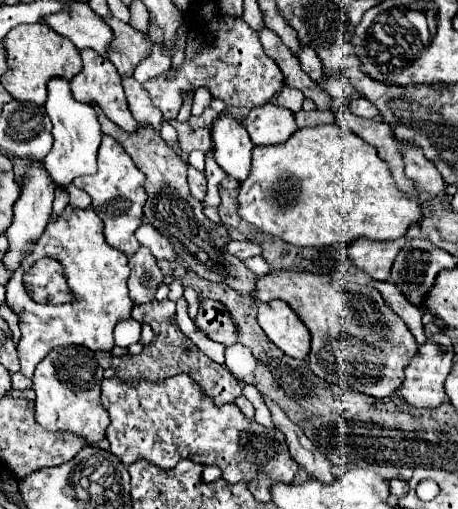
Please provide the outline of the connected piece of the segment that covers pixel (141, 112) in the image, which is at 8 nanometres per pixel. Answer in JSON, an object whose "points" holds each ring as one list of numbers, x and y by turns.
{"points":[[127,77,127,79,123,79,123,87,125,87,125,95,127,95,129,109,131,109,133,117,141,125,149,125,151,129,159,131,163,117,159,115,159,109,151,103,151,99,147,99,143,85,137,83,133,77]]}

